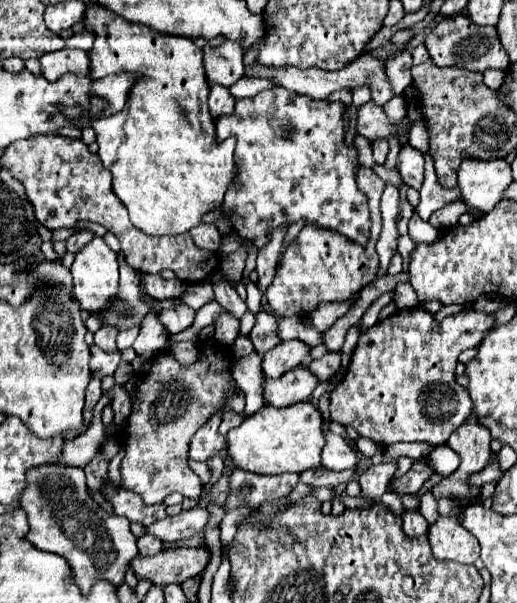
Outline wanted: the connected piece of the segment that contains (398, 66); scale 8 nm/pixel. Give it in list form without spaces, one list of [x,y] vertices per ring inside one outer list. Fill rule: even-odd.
[[[400,51],[394,55],[394,59],[388,63],[388,79],[392,85],[394,95],[402,95],[402,91],[412,83],[410,77],[412,69],[412,53],[410,51]]]

